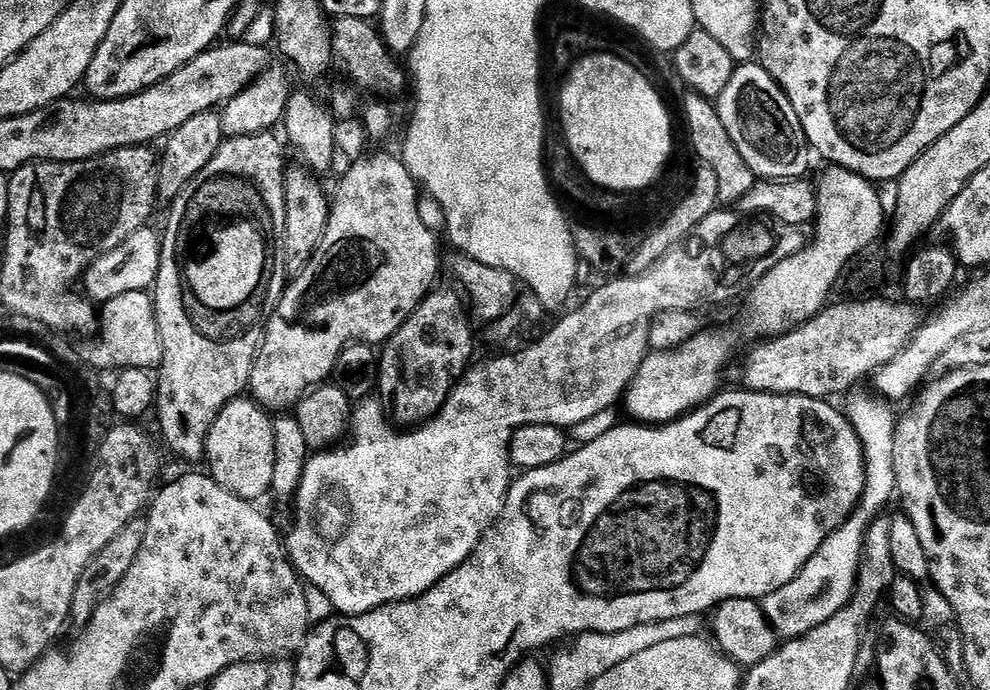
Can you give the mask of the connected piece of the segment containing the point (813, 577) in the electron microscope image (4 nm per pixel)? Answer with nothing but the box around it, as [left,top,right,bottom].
[764,512,871,641]

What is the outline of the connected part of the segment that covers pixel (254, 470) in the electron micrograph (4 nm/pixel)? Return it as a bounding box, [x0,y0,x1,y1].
[206,398,274,502]

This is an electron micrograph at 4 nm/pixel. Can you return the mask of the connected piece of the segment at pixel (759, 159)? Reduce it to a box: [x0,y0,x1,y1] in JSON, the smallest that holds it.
[718,62,809,182]

